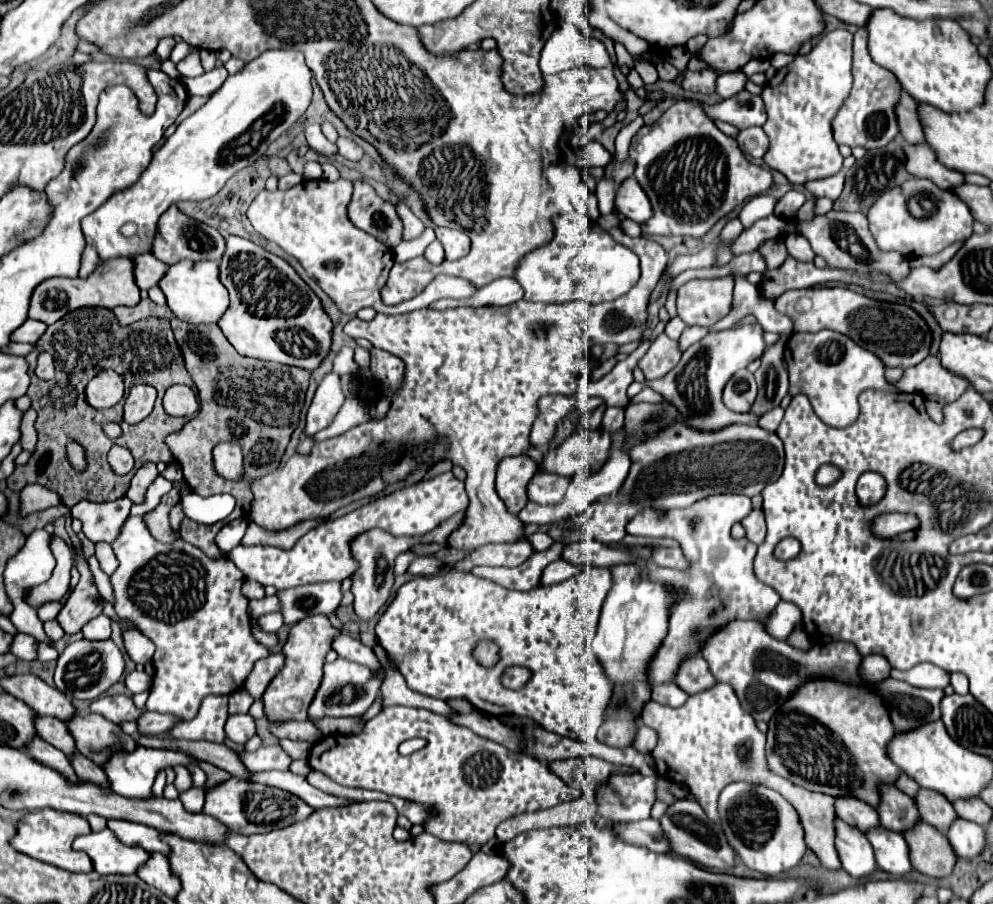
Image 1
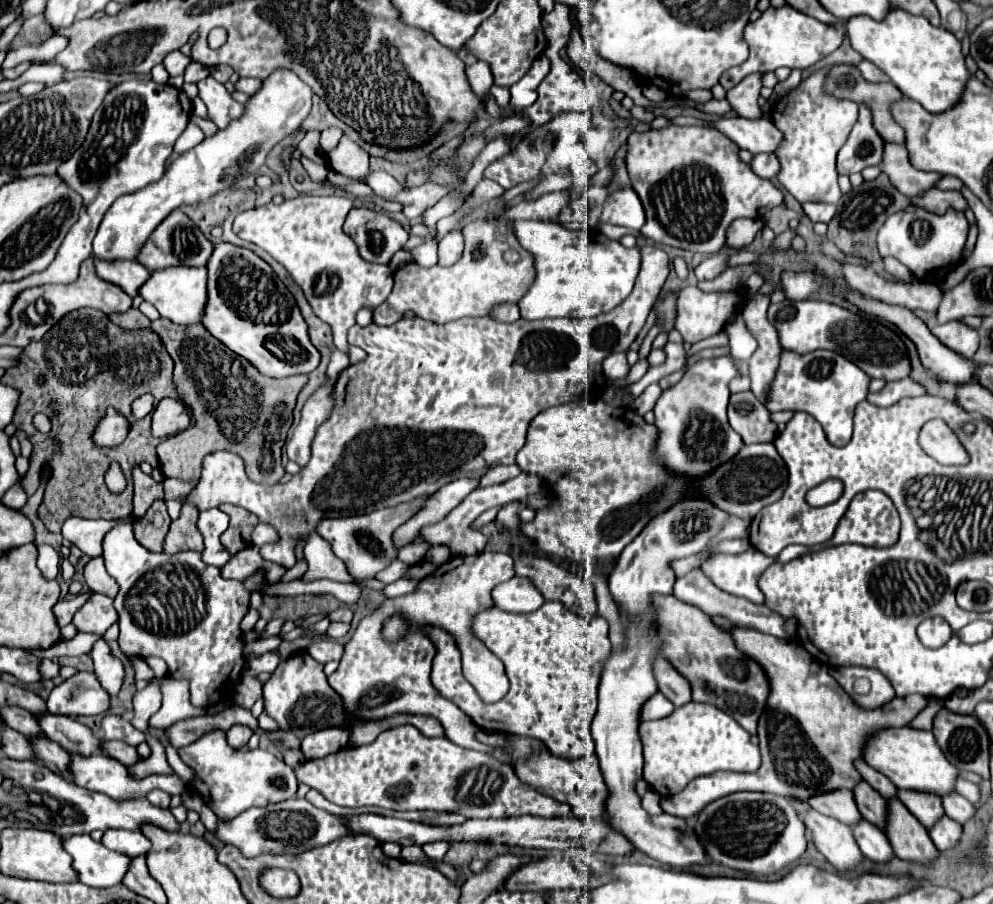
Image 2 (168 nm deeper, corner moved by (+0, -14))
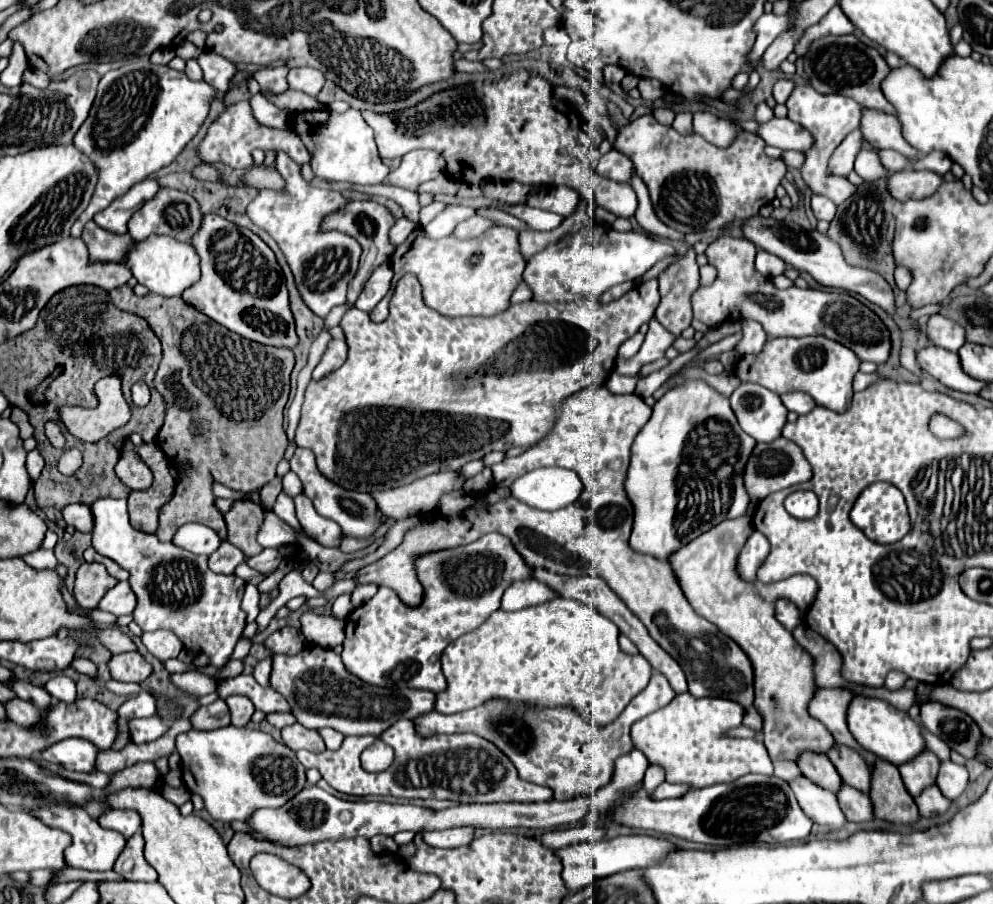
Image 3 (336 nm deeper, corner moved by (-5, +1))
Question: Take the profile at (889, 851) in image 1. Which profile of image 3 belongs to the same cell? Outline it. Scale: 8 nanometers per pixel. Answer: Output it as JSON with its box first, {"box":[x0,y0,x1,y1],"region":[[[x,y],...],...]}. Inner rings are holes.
{"box":[837,784,873,822],"region":[[[843,784],[837,792],[837,802],[839,802],[839,808],[843,810],[845,818],[851,822],[865,822],[865,820],[873,818],[869,796],[857,788]]]}

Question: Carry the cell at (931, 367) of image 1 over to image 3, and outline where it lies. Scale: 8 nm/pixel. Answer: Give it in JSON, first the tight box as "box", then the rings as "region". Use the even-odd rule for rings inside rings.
{"box":[853,372,879,392],"region":[[[857,372],[855,378],[853,378],[853,392],[859,392],[859,390],[865,390],[871,382],[875,382],[879,376],[877,374],[863,374],[863,372]]]}

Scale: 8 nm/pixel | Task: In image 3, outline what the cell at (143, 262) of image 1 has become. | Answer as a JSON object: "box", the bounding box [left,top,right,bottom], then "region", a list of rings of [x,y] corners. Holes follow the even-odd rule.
{"box":[81,220,133,260],"region":[[[89,220],[81,234],[83,242],[89,248],[91,260],[125,260],[129,248],[133,246],[133,240],[129,240],[129,234],[113,234],[103,228],[99,228],[93,220]]]}

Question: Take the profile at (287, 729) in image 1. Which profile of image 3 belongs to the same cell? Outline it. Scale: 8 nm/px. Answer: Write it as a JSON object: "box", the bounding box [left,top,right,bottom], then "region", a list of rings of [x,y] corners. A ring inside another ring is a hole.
{"box":[191,698,229,730],"region":[[[219,698],[217,702],[209,704],[209,706],[201,706],[193,716],[191,716],[191,724],[195,730],[217,730],[223,726],[229,726],[229,708],[227,704]]]}

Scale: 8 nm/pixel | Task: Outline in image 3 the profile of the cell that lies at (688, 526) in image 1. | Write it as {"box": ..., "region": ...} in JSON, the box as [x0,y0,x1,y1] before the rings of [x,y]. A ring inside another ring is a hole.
{"box":[737,531,769,580],"region":[[[755,531],[747,544],[743,546],[741,554],[739,554],[739,562],[737,562],[737,570],[745,580],[755,580],[755,572],[757,568],[763,564],[763,560],[769,554],[769,542],[761,532]]]}

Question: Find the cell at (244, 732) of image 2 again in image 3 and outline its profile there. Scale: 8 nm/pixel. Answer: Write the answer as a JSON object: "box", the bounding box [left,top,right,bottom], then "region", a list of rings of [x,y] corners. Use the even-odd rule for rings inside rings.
{"box":[225,694,255,726],"region":[[[239,694],[237,696],[227,696],[225,704],[229,706],[233,726],[245,726],[255,712],[255,708],[253,708],[253,704],[247,696],[239,696]]]}

